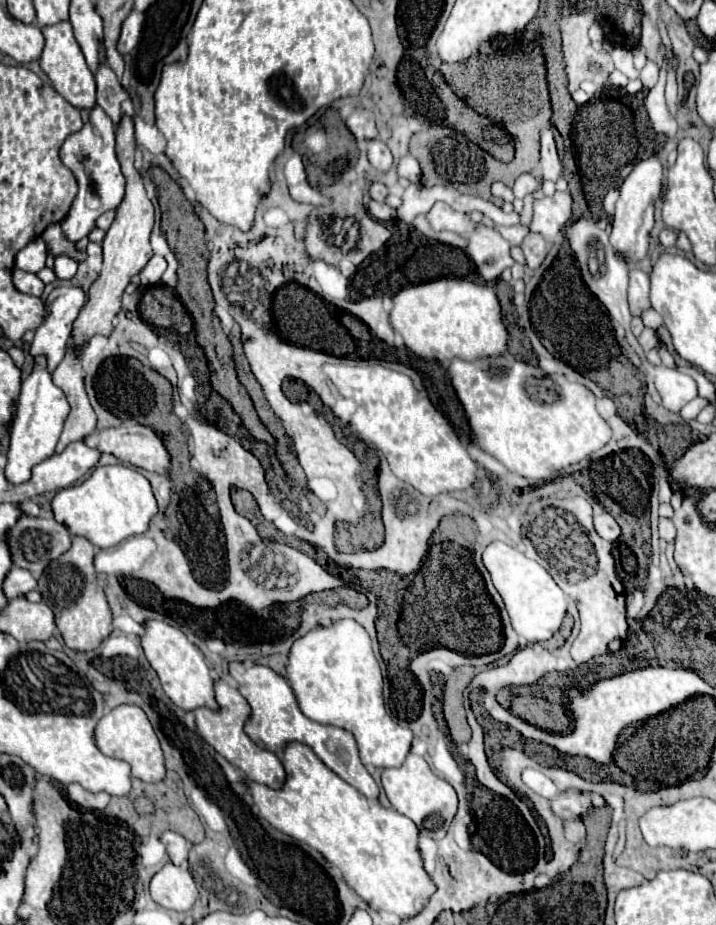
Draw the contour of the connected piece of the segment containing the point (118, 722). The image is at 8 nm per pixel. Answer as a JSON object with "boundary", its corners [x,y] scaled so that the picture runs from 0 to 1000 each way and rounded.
{"boundary":[[[169,761],[149,770],[133,787],[133,804],[135,809],[155,819],[175,822],[183,828],[183,839],[194,841],[200,845],[225,845],[230,841],[230,828],[228,828],[228,813],[222,806],[222,800],[214,791],[211,781],[205,778],[203,770],[194,763],[186,761]]]}

